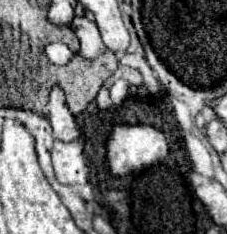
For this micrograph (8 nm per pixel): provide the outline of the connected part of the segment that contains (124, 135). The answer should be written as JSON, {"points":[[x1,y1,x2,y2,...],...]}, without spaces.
{"points":[[115,124,105,146,111,176,127,176,157,166,169,156,163,132,149,124]]}

